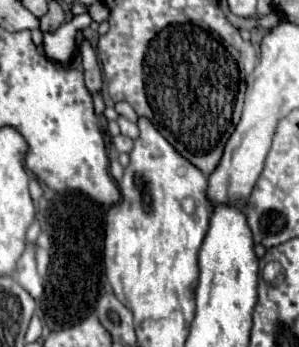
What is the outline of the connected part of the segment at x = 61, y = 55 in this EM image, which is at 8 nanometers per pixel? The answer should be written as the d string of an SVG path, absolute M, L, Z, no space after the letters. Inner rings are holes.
M65 22L57 32L43 34L43 46L45 54L55 62L69 62L75 46L75 26L71 22Z

